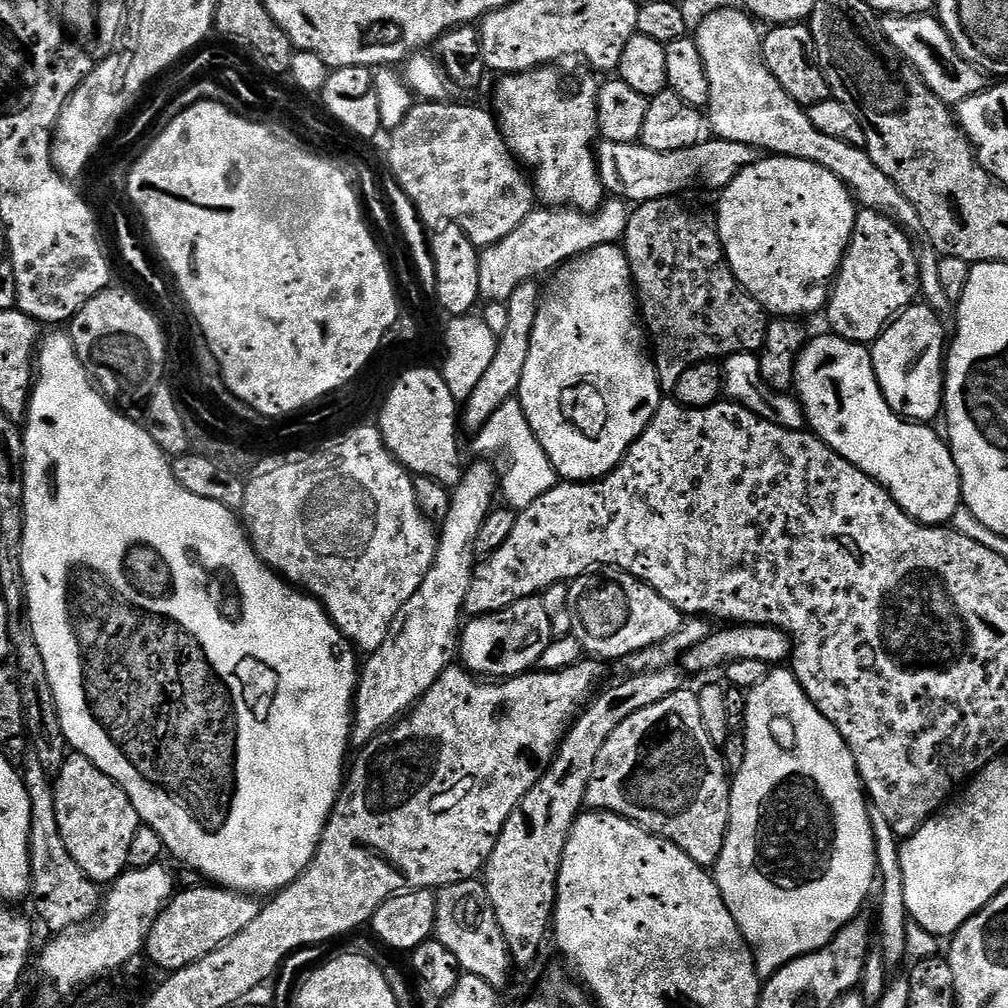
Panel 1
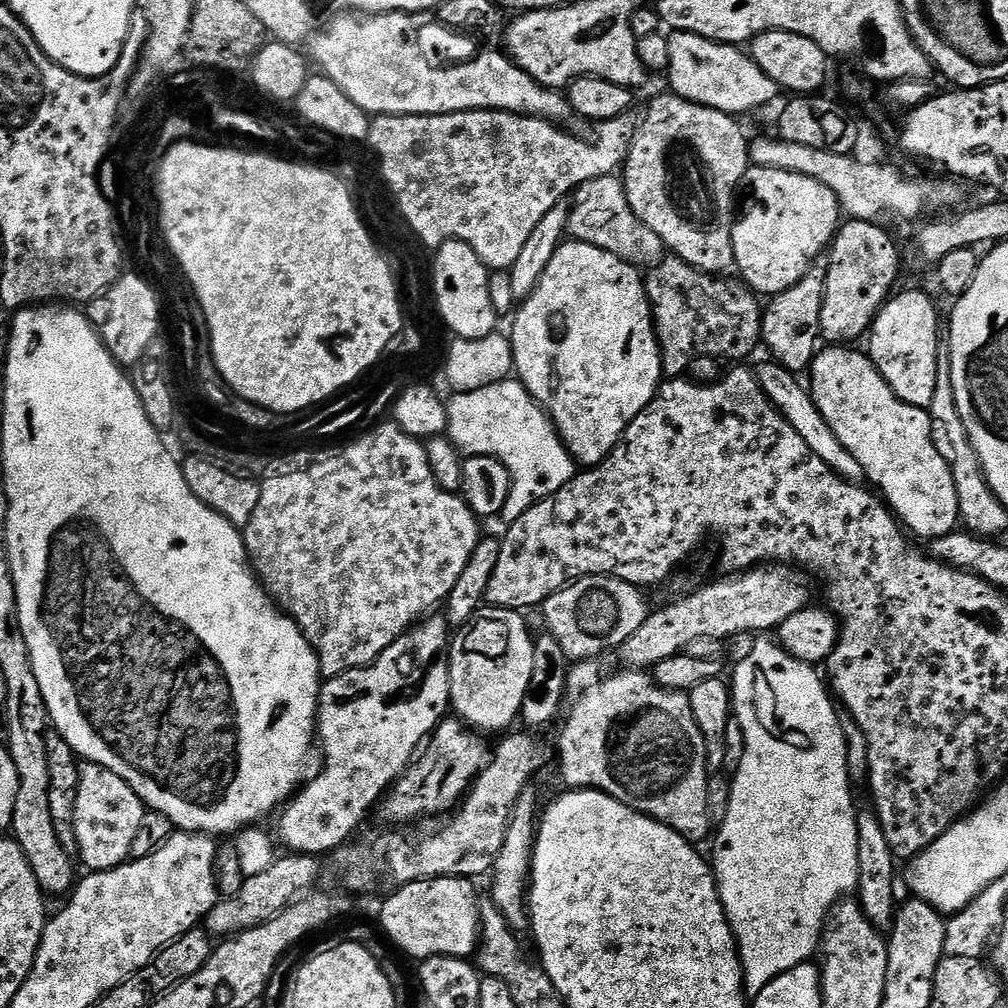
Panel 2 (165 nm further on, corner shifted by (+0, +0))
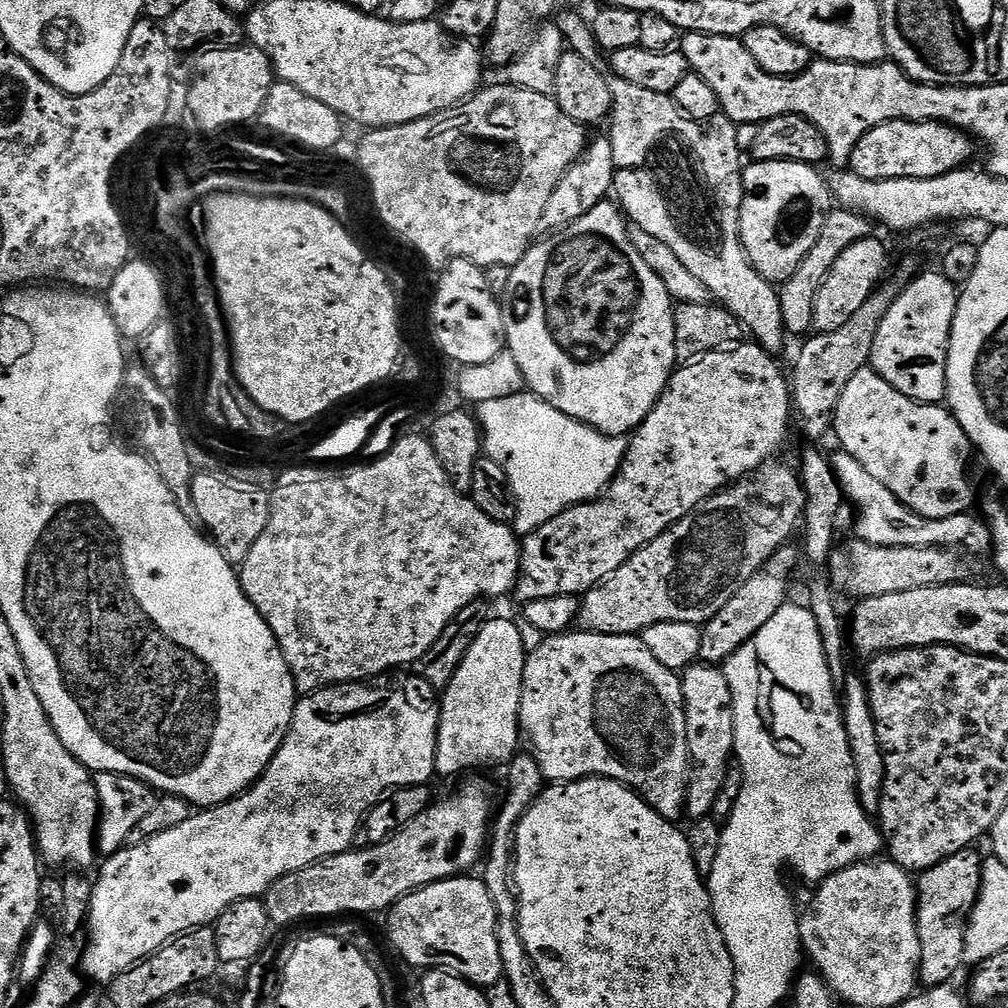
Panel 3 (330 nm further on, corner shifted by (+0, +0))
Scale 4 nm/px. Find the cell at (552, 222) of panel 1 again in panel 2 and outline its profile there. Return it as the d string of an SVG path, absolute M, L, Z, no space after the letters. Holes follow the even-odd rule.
M616 174L594 178L576 189L568 213L567 235L590 246L598 246L641 270L655 268L666 256L662 238L658 238L638 214L634 214L626 198L624 181Z

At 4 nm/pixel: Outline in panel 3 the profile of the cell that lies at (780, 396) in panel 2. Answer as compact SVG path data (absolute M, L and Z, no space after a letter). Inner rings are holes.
M837 451L837 456L831 457L832 468L844 491L847 503L856 507L860 517L856 520L855 539L865 540L870 546L926 546L927 548L951 548L959 546L965 553L973 552L980 556L991 553L992 535L988 525L979 515L972 516L968 512L954 514L950 518L926 518L910 510L878 478L866 471L866 466L858 462L849 452Z

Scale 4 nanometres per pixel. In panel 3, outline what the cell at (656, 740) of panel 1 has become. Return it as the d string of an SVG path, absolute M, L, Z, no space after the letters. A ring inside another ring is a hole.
M569 630L563 634L545 635L542 644L533 652L527 653L524 662L522 698L520 699L520 726L527 743L528 740L532 743L530 751L535 756L545 781L567 782L589 778L617 780L619 784L625 784L633 792L640 793L658 815L673 822L679 821L680 815L682 817L685 815L690 761L688 743L686 742L686 714L684 713L680 676L673 669L662 666L662 662L658 662L658 658L654 658L654 654L650 654L650 650L645 646L639 635L607 636L606 634L583 630Z

